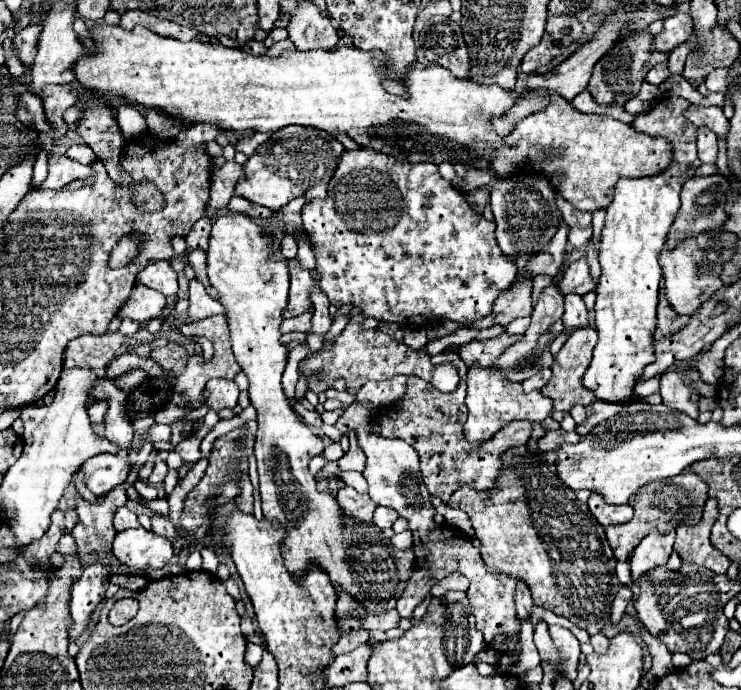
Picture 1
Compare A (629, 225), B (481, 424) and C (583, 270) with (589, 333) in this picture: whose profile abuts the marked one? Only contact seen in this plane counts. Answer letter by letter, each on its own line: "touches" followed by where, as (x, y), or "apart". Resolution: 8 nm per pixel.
A: touches (590, 362)
B: touches (549, 398)
C: apart

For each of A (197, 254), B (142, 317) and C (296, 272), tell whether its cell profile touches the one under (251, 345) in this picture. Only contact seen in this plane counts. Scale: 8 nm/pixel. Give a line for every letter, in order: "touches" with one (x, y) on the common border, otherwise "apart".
A: touches (206, 265)
B: apart
C: touches (288, 284)

